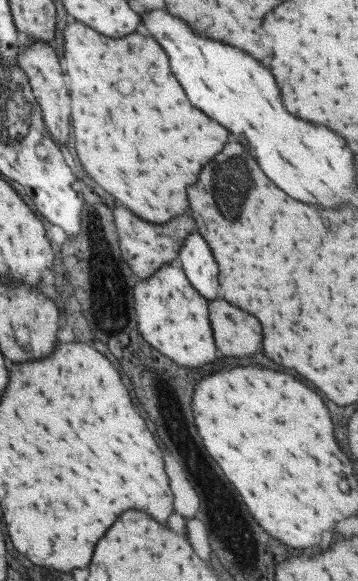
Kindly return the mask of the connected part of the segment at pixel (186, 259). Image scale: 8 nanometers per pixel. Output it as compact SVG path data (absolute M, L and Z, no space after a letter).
M192 233L184 239L178 248L176 264L182 268L190 285L203 298L210 301L216 297L216 263L206 241L198 233Z

